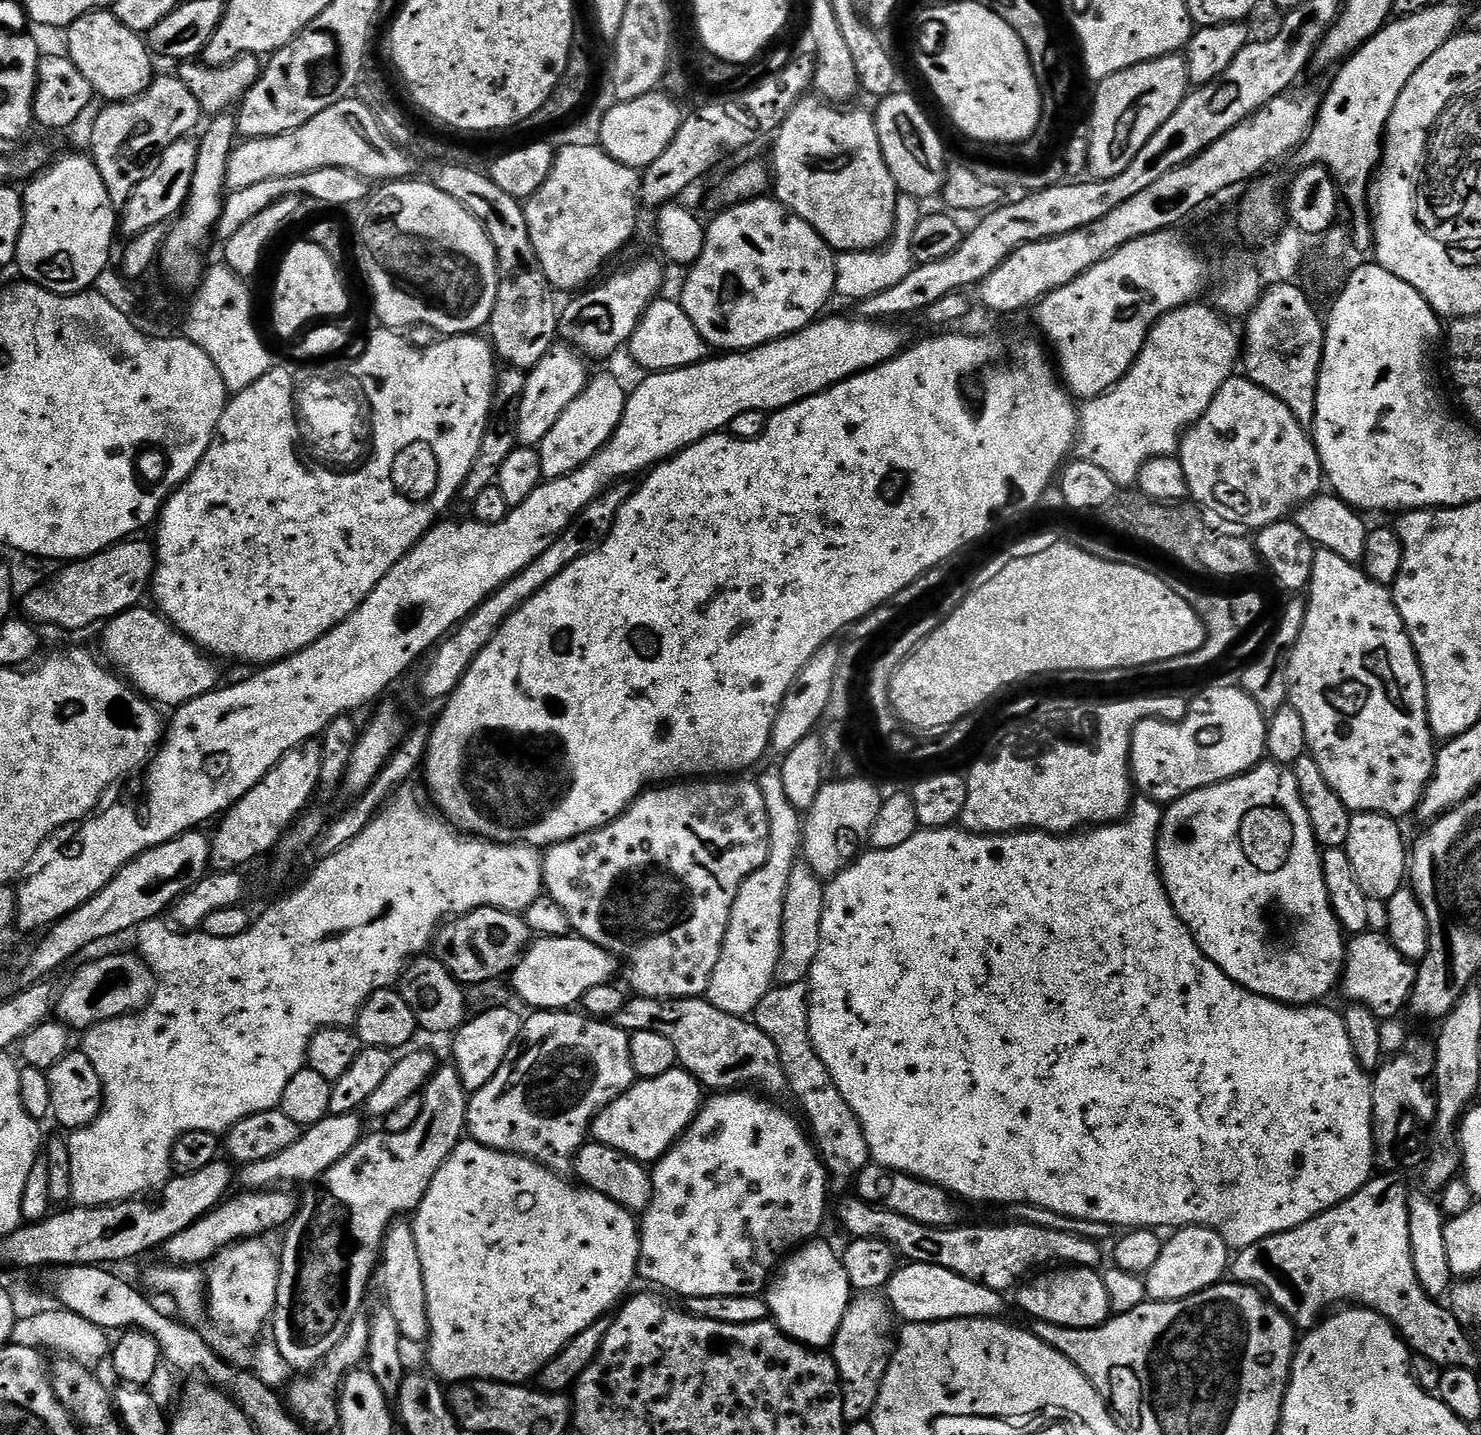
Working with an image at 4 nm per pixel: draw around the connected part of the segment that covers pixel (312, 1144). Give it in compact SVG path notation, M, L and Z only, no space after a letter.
M355 1112L341 1116L329 1114L323 1116L318 1123L307 1125L301 1131L298 1142L294 1142L294 1146L287 1150L282 1150L282 1154L274 1154L274 1158L262 1158L262 1162L243 1165L238 1172L239 1187L250 1192L266 1192L281 1186L292 1186L288 1184L315 1185L323 1172L342 1162L342 1158L346 1158L346 1154L350 1154L350 1150L358 1146L365 1131L360 1118Z

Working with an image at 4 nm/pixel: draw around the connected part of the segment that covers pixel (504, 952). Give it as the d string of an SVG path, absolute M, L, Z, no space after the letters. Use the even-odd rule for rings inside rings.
M476 908L440 925L434 937L434 955L462 986L507 977L528 951L534 933L518 912ZM529 939L529 940L528 940Z

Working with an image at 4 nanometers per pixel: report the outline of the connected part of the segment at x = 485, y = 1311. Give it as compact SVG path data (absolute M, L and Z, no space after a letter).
M471 1138L461 1139L438 1170L438 1174L434 1174L422 1202L416 1207L410 1220L414 1242L418 1242L418 1258L422 1258L422 1278L426 1278L426 1302L430 1318L426 1344L429 1347L428 1364L432 1367L430 1372L433 1377L444 1382L501 1380L503 1384L524 1384L531 1381L528 1379L531 1376L532 1379L539 1377L541 1370L575 1336L582 1334L586 1326L605 1319L629 1295L628 1287L637 1283L640 1266L640 1230L637 1217L604 1194L591 1192L589 1188L575 1183L567 1184L564 1180L567 1179L563 1175L527 1160L525 1156L517 1156L515 1152L495 1152L492 1148L482 1147Z

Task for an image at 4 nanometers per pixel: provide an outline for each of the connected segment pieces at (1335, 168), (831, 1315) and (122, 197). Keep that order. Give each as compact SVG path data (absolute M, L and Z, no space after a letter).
M1433 2L1418 14L1393 19L1335 69L1336 77L1328 93L1323 93L1320 110L1298 149L1299 163L1304 166L1323 164L1332 173L1343 203L1345 200L1352 211L1350 240L1360 252L1371 253L1374 248L1374 232L1370 227L1370 181L1380 163L1390 114L1418 66L1455 36L1459 24L1463 25L1465 20L1465 9L1440 2Z
M820 1239L801 1244L781 1263L767 1285L766 1299L771 1319L780 1331L807 1348L824 1350L836 1339L854 1289L846 1278L841 1253Z
M176 74L157 75L151 86L133 100L108 102L103 107L92 124L90 155L98 166L98 174L102 174L102 182L106 182L106 194L110 194L110 202L120 210L138 182L148 176L150 165L160 153L174 142L191 137L201 127L202 113L198 98L186 90Z

